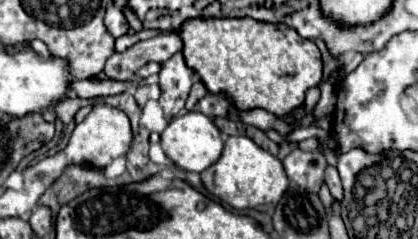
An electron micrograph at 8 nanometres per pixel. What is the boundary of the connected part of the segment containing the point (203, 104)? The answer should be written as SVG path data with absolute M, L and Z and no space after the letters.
M206 94L198 102L196 110L200 110L202 114L214 118L214 116L224 116L228 110L236 110L236 108L232 108L230 100L226 96L222 96L222 94Z

